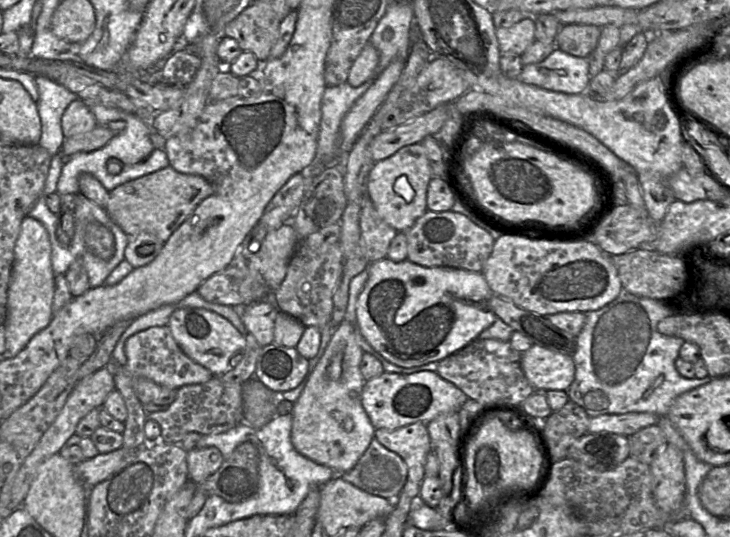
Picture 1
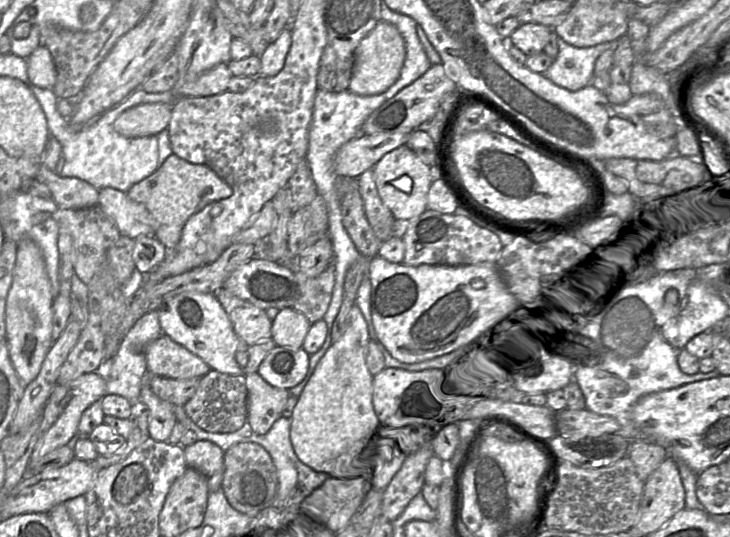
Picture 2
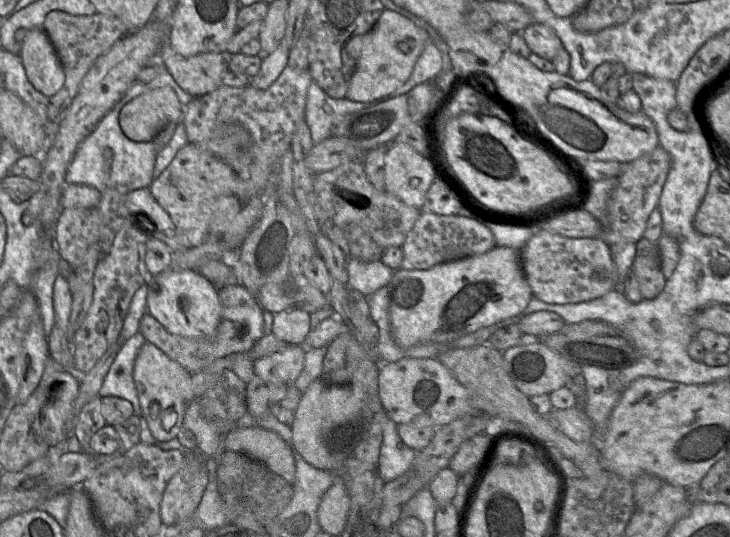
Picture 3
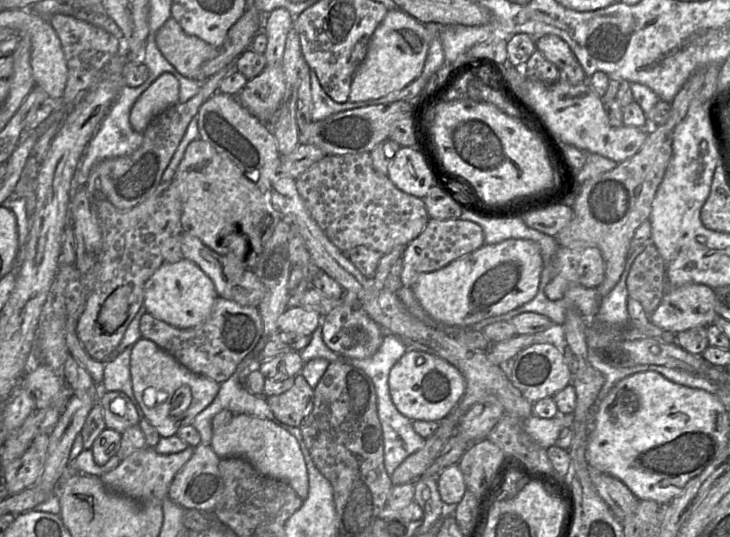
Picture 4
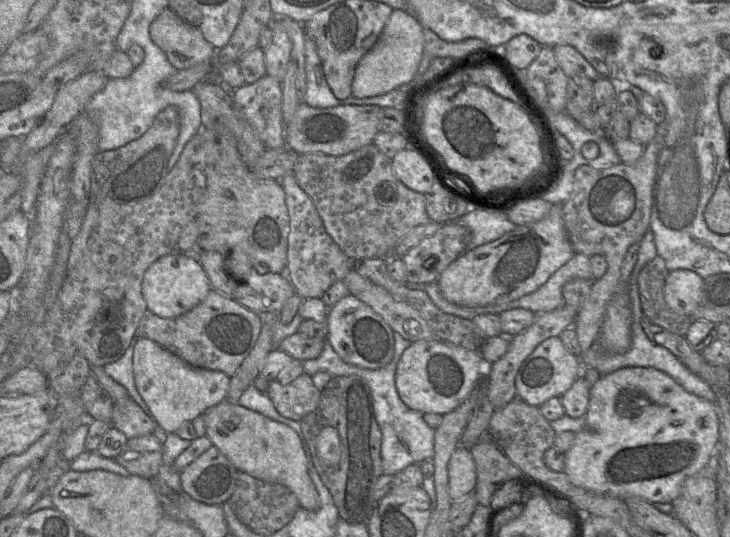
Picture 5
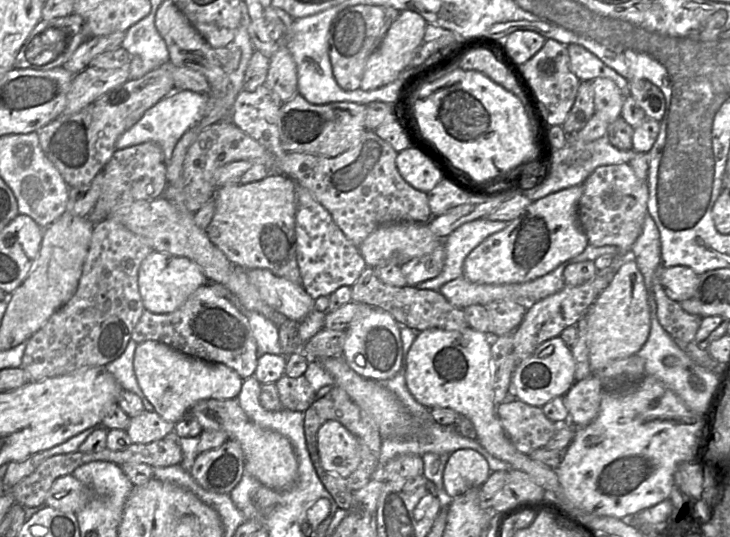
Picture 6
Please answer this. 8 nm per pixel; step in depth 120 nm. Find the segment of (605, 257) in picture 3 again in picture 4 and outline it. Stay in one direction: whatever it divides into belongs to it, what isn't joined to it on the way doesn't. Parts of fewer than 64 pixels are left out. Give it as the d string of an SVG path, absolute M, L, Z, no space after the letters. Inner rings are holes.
M559 246L556 252L556 276L546 285L544 292L549 300L557 301L574 286L597 288L604 277L605 265L598 248L570 249Z

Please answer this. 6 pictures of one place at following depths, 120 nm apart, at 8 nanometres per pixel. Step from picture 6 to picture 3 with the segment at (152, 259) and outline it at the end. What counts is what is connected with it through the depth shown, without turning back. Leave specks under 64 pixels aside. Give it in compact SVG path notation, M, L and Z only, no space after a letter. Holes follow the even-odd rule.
M170 268L152 276L147 286L147 312L170 333L188 338L215 334L221 320L218 288L199 271Z

